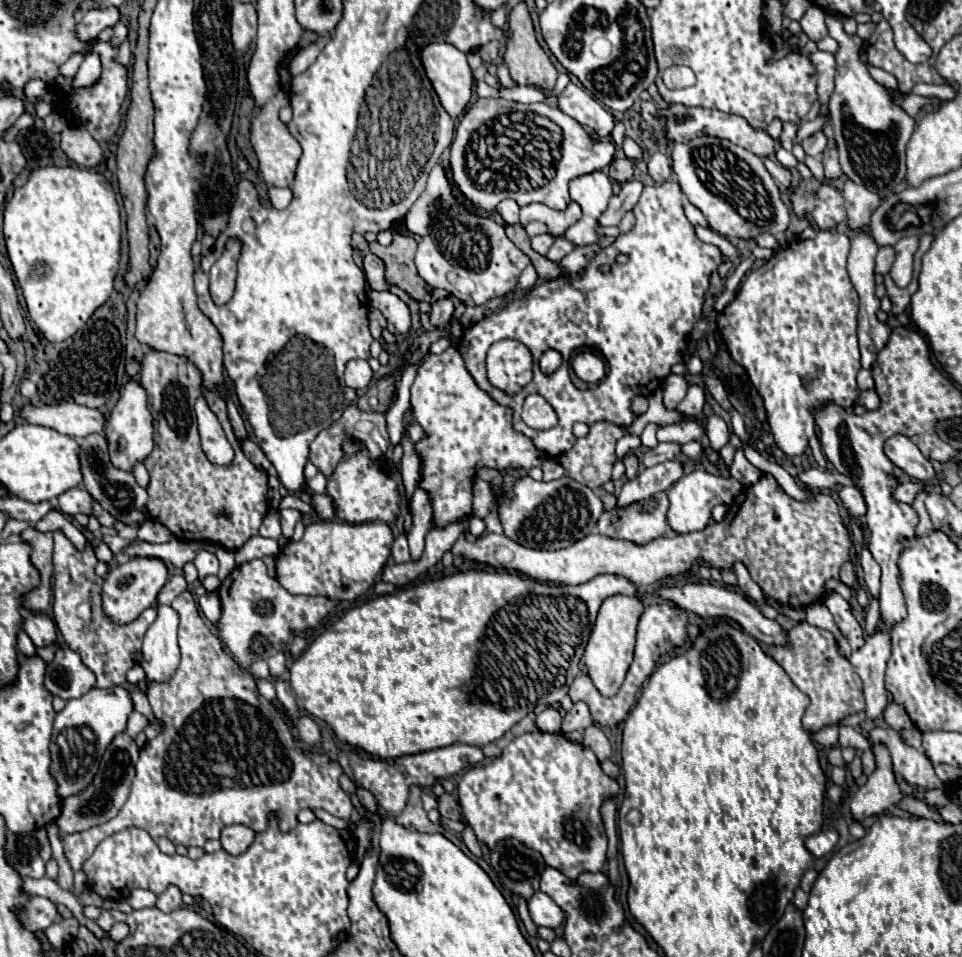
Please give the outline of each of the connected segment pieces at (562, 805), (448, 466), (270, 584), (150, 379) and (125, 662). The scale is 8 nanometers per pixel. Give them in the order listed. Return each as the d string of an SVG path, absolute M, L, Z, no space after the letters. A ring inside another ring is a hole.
M524 733L516 737L498 759L486 758L486 765L470 767L458 783L458 799L462 815L474 829L480 843L494 849L502 839L518 839L526 847L538 851L546 865L558 869L568 879L576 881L580 873L596 873L606 863L606 835L600 819L600 805L604 799L618 793L616 779L610 779L596 759L596 755L568 741L562 733Z
M450 347L440 355L428 353L416 371L410 393L410 415L424 431L424 439L414 443L422 463L418 487L430 495L436 529L470 517L472 485L480 467L530 471L546 461L546 455L512 427L512 409L496 403L476 385L458 349Z
M254 559L232 569L218 589L222 601L222 619L216 625L226 651L244 669L258 659L268 659L284 651L290 637L314 629L336 605L336 599L322 595L292 595L274 577L268 575L264 561Z
M150 349L142 359L140 383L148 393L152 415L156 419L154 449L144 459L150 475L150 483L146 487L148 515L168 527L178 539L208 541L230 551L240 549L250 537L258 535L262 519L270 511L268 473L254 467L242 453L240 441L234 437L228 421L226 403L212 391L204 389L202 373L182 355ZM198 397L208 397L208 405L218 415L218 421L234 449L234 459L228 465L210 463L200 447L194 415L194 403Z
M54 531L54 621L68 643L72 651L76 651L82 659L82 663L94 671L96 675L96 687L110 689L116 685L122 685L126 681L128 669L132 669L142 659L142 637L144 631L154 623L156 609L148 607L138 619L126 625L114 623L110 617L102 611L102 583L104 579L94 573L98 559L94 553L94 547L86 541L86 549L80 551L74 547L74 543L62 533ZM80 603L90 603L92 617L88 621L80 619L76 609Z

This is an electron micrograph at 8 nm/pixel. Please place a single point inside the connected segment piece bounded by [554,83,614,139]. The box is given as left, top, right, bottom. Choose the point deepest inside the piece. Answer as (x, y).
(574, 101)

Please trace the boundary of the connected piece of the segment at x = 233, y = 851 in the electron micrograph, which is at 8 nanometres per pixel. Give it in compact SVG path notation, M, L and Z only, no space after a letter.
M228 825L222 829L220 841L222 841L222 847L230 855L240 855L252 845L254 837L256 837L256 833L246 825Z

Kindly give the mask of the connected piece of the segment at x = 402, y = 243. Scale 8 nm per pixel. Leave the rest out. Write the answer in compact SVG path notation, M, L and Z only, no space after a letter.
M394 233L394 239L388 247L382 247L380 243L370 243L370 251L376 253L386 263L386 283L398 285L404 289L412 299L434 303L440 297L446 297L448 293L436 287L430 287L416 271L414 265L414 253L416 253L416 239L410 235Z

